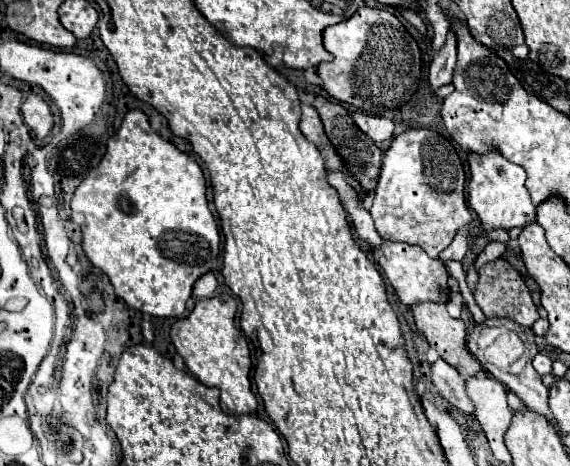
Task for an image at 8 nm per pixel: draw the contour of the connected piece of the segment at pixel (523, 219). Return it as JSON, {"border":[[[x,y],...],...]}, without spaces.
{"border":[[[489,151],[483,155],[469,153],[469,169],[471,169],[469,205],[479,215],[481,225],[487,233],[495,231],[495,229],[509,231],[513,227],[523,227],[523,225],[529,225],[535,221],[537,207],[531,205],[531,197],[525,189],[523,167],[507,161],[497,151]]]}

